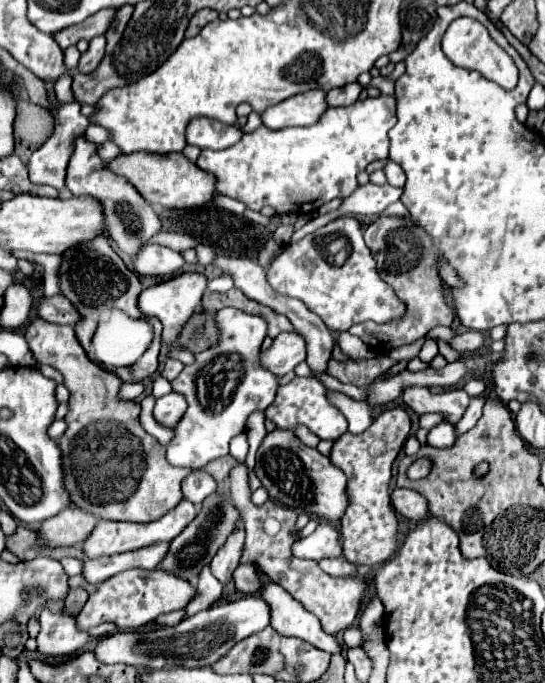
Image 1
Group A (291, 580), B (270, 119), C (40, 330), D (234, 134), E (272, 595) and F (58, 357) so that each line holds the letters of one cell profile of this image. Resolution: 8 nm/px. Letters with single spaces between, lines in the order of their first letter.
A
B
C F
D
E

